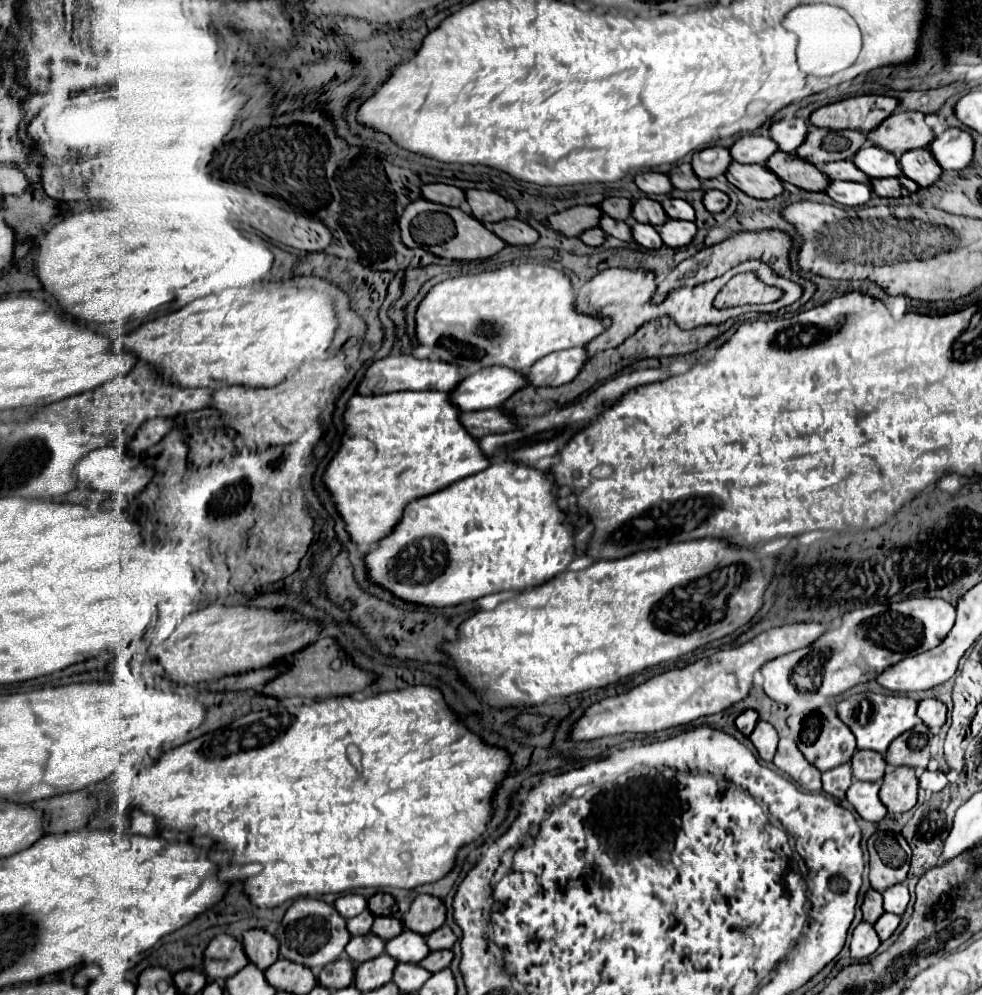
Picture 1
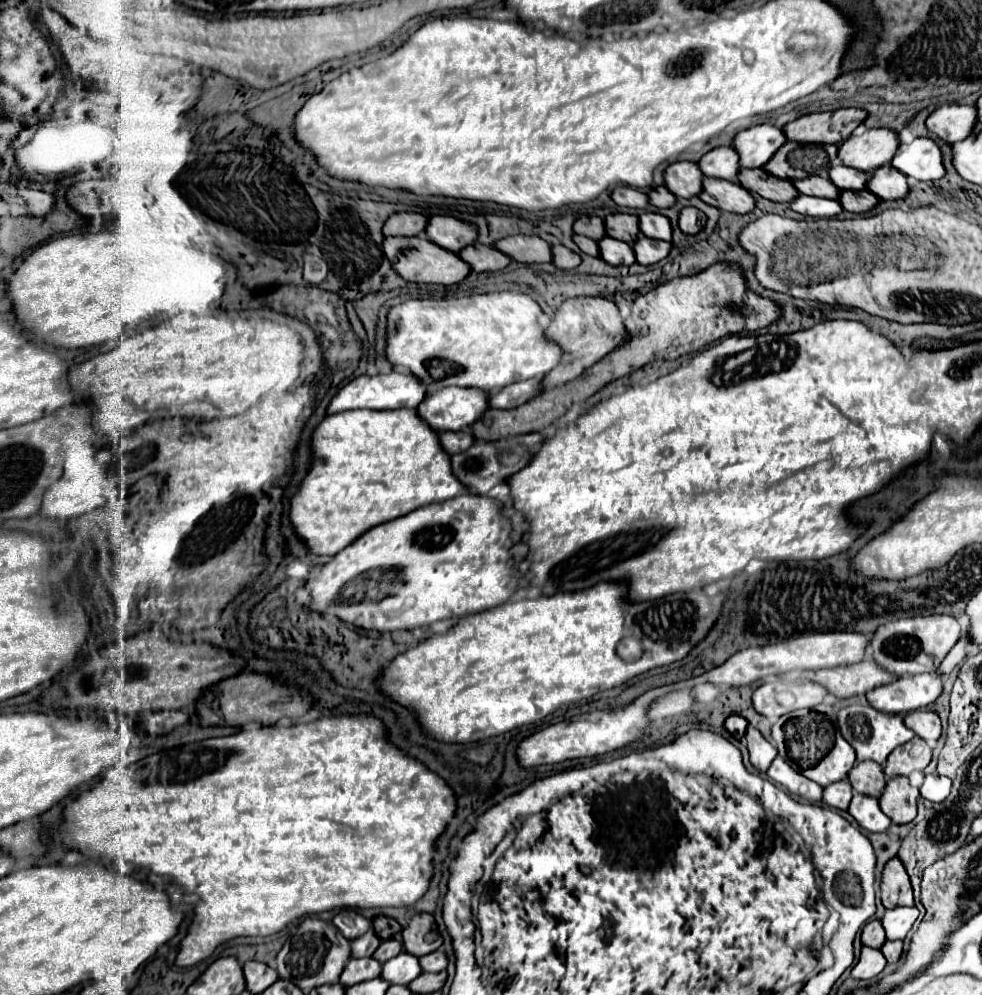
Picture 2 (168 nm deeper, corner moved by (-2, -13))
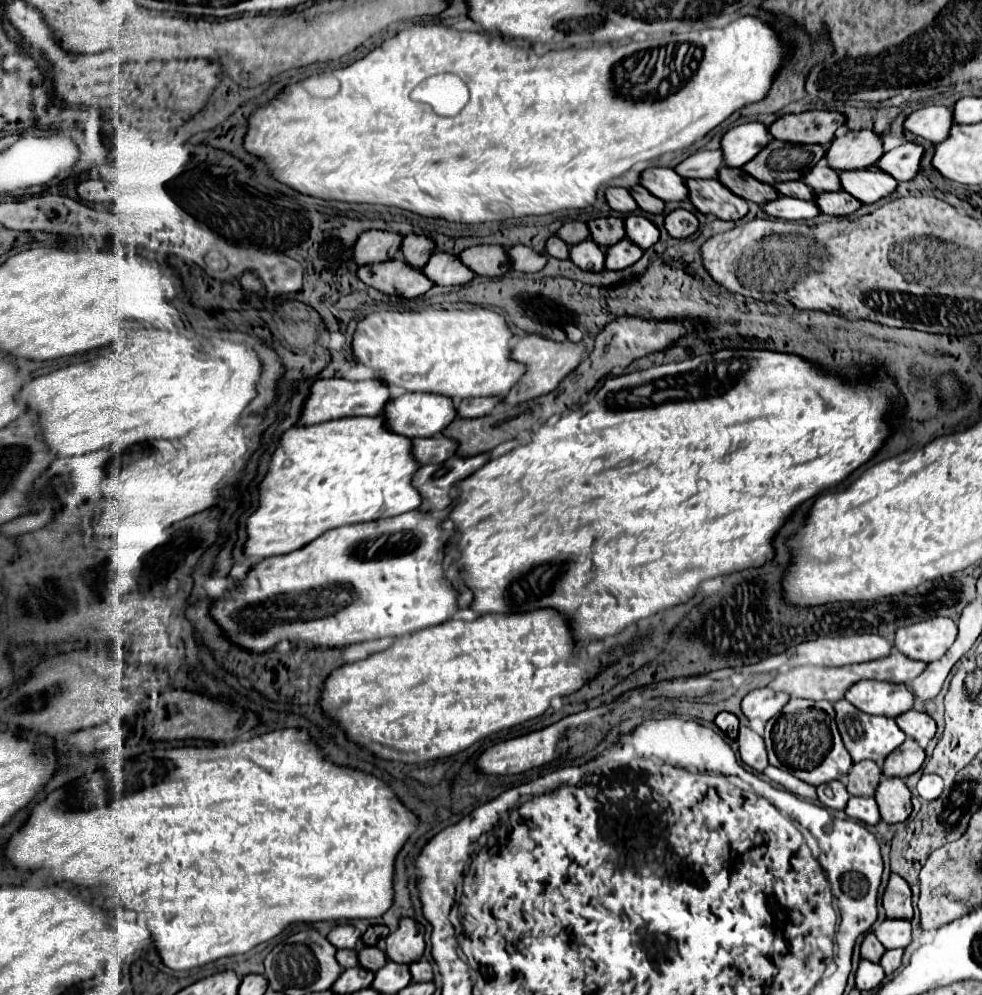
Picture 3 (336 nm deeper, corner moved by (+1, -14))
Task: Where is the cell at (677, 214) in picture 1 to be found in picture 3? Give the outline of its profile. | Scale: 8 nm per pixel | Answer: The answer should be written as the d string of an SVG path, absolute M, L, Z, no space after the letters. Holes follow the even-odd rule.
M630 214L624 220L624 230L626 230L626 238L632 240L642 250L648 250L652 244L656 244L660 236L658 228L648 218L636 214Z

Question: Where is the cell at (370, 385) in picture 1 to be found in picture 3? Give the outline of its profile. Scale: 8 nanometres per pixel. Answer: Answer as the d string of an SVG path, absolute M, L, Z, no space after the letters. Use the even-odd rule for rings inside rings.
M318 378L310 386L310 394L304 400L302 414L296 426L312 426L344 416L380 416L384 410L384 404L390 400L388 388L380 380L362 380L362 382L350 382L344 378Z

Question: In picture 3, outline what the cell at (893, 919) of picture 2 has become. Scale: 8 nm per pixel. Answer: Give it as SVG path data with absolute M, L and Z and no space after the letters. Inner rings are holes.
M884 920L874 928L876 938L884 944L884 948L906 948L912 942L912 924L908 920Z

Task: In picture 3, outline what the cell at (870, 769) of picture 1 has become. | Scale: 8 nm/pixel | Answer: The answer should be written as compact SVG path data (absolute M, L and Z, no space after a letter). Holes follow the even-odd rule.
M872 760L856 762L848 772L848 792L852 796L874 796L880 782L880 768Z

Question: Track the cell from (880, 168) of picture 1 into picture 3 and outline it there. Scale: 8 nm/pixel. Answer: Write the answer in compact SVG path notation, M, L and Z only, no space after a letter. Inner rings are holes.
M812 166L812 170L808 170L808 174L804 174L804 182L818 194L818 192L832 192L832 190L840 190L840 180L838 180L838 172L830 166Z

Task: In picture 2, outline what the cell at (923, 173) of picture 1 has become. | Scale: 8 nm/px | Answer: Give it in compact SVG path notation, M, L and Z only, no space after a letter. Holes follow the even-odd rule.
M885 165L883 169L877 169L875 175L871 175L869 191L877 193L881 199L905 199L909 195L907 175L891 165Z

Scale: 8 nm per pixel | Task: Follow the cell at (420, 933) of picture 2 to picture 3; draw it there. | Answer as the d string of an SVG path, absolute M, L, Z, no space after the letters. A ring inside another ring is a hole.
M402 918L398 930L386 938L386 956L398 964L412 964L424 952L424 928L414 918Z

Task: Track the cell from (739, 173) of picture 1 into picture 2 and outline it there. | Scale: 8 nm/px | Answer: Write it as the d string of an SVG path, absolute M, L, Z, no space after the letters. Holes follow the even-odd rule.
M703 179L703 191L699 197L721 209L721 211L731 211L731 213L751 213L755 209L755 199L753 195L741 187L739 183L731 181L719 181L719 179Z

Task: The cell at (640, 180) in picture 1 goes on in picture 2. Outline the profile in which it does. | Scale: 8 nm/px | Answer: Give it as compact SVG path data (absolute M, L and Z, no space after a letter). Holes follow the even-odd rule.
M617 187L611 197L621 207L629 207L629 209L647 209L649 207L647 193L635 189L635 187Z

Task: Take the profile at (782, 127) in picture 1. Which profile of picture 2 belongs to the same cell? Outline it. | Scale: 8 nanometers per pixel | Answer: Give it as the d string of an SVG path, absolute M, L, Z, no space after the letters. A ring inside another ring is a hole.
M755 125L751 129L741 131L735 137L735 151L739 151L739 159L743 167L763 167L771 161L771 157L787 143L783 129L775 125Z

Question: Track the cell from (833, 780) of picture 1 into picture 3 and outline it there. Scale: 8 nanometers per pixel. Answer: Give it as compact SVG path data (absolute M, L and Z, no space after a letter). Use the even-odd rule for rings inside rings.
M832 780L832 782L820 784L816 790L818 790L818 800L824 806L834 808L834 810L844 810L846 808L846 802L848 802L850 794L848 794L846 784L842 780Z

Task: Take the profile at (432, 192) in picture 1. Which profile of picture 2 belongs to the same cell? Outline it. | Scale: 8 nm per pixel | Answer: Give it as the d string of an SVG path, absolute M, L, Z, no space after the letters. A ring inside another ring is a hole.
M401 211L395 213L387 219L383 233L385 235L419 235L427 229L427 221L429 217L423 213L415 213L415 211Z

